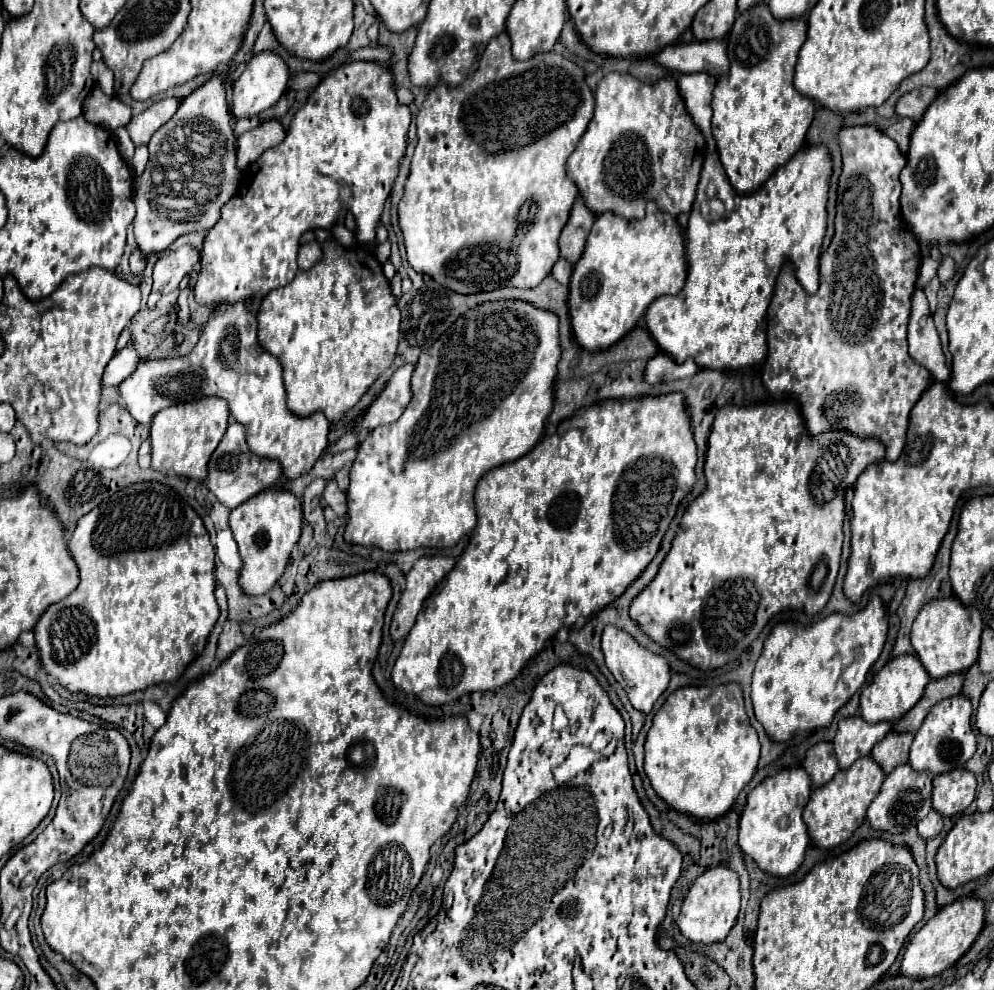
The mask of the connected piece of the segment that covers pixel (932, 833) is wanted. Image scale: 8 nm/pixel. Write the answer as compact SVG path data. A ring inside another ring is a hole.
M930 810L930 814L918 822L918 834L924 838L924 840L932 840L940 834L942 830L942 816L936 812L936 810Z

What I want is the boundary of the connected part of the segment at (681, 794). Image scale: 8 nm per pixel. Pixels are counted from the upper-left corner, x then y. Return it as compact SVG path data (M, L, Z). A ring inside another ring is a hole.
M724 684L716 688L708 686L684 686L668 696L664 706L654 716L652 728L646 738L646 758L644 772L656 790L656 794L672 806L676 812L716 820L724 816L744 786L756 772L760 756L760 742L756 730L750 726L750 720L744 710L744 698L738 684Z

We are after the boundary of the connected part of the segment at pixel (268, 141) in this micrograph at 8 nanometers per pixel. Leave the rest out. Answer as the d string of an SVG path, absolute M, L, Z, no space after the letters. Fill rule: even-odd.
M278 120L262 122L258 128L242 134L236 142L236 166L244 170L250 162L254 162L262 150L274 148L284 140L284 128Z

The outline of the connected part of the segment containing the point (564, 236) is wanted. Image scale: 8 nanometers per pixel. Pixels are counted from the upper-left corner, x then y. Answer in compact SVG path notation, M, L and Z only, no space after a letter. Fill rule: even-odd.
M578 198L574 202L574 206L570 210L570 218L558 238L560 258L568 260L570 264L578 262L578 258L582 256L584 244L586 244L586 236L594 224L594 220L596 220L596 216L586 208L582 198Z

